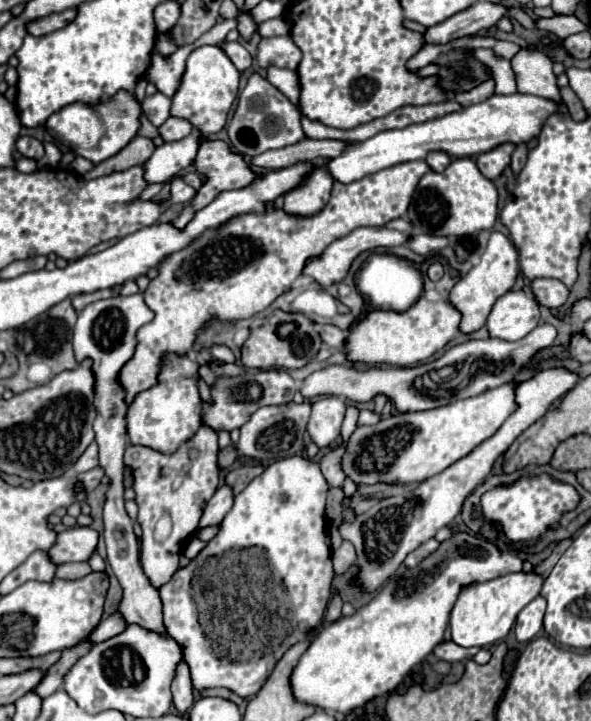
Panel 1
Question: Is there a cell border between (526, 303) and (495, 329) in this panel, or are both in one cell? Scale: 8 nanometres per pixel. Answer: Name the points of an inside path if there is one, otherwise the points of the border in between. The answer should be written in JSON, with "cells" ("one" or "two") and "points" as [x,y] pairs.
{"cells":"one","points":[[518,312]]}

